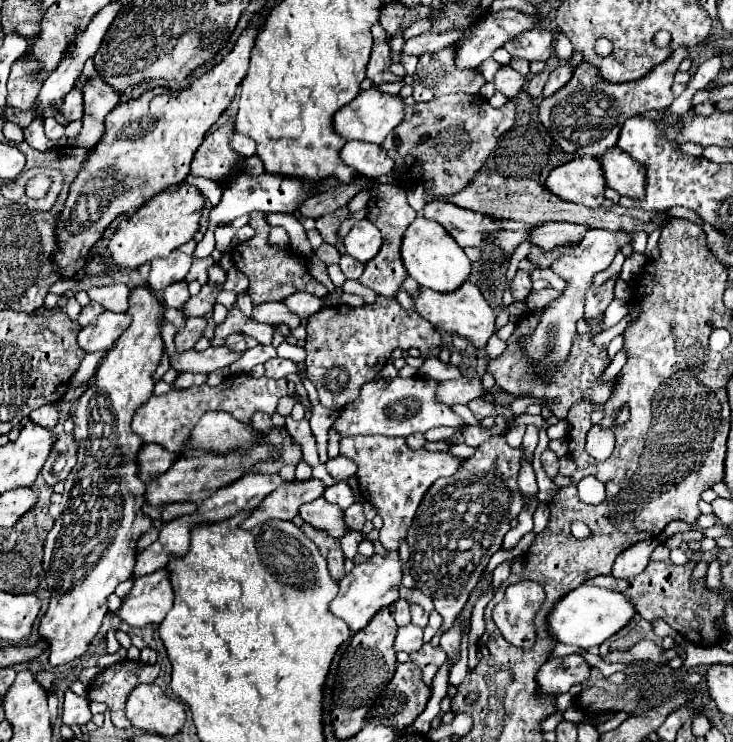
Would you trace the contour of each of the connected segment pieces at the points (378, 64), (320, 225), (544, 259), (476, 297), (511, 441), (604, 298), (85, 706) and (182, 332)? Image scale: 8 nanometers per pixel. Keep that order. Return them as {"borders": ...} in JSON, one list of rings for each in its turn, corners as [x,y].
{"borders":[[[[379,23],[371,27],[371,33],[373,33],[373,51],[371,51],[371,59],[369,59],[369,65],[367,65],[367,77],[375,85],[379,85],[379,83],[383,83],[383,73],[389,65],[391,53],[389,53],[387,35],[385,35],[385,31]]],[[[343,207],[343,209],[337,209],[335,213],[329,213],[329,215],[323,215],[317,219],[317,231],[321,233],[323,241],[335,245],[341,253],[345,253],[345,251],[343,251],[343,243],[337,239],[337,231],[339,231],[339,225],[347,219],[347,213],[349,213],[347,207]]],[[[579,244],[571,246],[561,245],[559,249],[551,249],[551,251],[545,251],[545,249],[539,249],[537,245],[531,245],[531,253],[527,255],[527,259],[529,259],[537,269],[547,269],[557,257],[571,253],[571,251],[573,251],[578,245]]],[[[465,281],[459,289],[455,289],[455,293],[435,293],[433,289],[419,287],[419,293],[413,295],[411,299],[413,299],[415,311],[423,319],[431,321],[435,329],[443,329],[443,331],[467,337],[469,341],[473,341],[475,347],[485,347],[487,339],[495,333],[495,313],[485,301],[479,287],[471,285],[469,281]]],[[[518,425],[508,430],[505,435],[507,443],[513,448],[519,448],[523,442],[526,425]]],[[[615,279],[607,281],[605,285],[591,285],[591,289],[587,291],[587,297],[585,297],[585,315],[583,315],[583,321],[593,321],[597,317],[601,317],[607,309],[607,305],[613,301],[613,285],[615,285]]],[[[71,689],[65,691],[65,703],[63,703],[63,723],[65,725],[85,725],[91,721],[89,701],[85,697],[75,695]]],[[[187,317],[185,327],[179,329],[177,333],[177,351],[191,349],[203,337],[205,325],[207,325],[205,317]]]]}

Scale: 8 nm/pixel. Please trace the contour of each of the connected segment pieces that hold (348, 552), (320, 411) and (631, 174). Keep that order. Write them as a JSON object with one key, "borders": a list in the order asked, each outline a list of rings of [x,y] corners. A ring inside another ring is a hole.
{"borders":[[[[349,531],[343,539],[341,539],[341,547],[343,547],[343,553],[347,559],[355,559],[357,555],[357,547],[359,543],[363,541],[363,535],[359,531]]],[[[306,375],[301,377],[302,384],[308,393],[312,404],[312,414],[309,420],[311,431],[316,439],[316,442],[320,442],[321,446],[324,446],[323,464],[328,461],[327,444],[328,444],[328,432],[333,424],[333,421],[339,416],[341,410],[329,409],[324,407],[319,399],[317,389],[314,383],[307,378]]],[[[607,149],[597,157],[607,187],[615,189],[619,195],[627,195],[631,199],[641,199],[645,191],[645,169],[641,169],[631,155],[621,149]]]]}

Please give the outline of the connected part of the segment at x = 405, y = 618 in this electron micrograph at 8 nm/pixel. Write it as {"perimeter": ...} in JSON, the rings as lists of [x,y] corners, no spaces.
{"perimeter":[[[399,599],[395,603],[395,621],[397,621],[397,627],[403,627],[403,625],[409,625],[411,623],[411,615],[409,615],[409,603],[405,599]]]}

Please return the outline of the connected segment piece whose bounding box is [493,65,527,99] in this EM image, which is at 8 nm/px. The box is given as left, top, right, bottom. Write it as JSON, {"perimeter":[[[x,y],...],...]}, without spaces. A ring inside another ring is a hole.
{"perimeter":[[[507,65],[507,67],[501,67],[501,69],[495,73],[493,83],[495,83],[495,89],[497,89],[497,91],[505,93],[505,95],[511,99],[511,97],[515,97],[515,95],[523,89],[523,85],[527,83],[527,79],[521,77],[517,71],[513,71],[513,69]]]}

